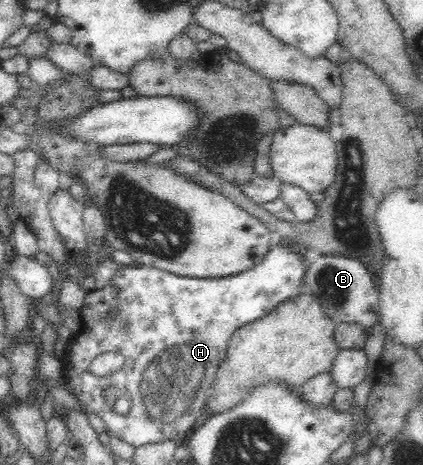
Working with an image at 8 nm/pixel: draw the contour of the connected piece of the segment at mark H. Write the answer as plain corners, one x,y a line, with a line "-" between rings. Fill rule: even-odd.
282,239
277,245
270,246
269,253
257,266
222,278
197,279
146,265
119,265
108,286
91,290
86,295
79,312
83,325
80,332
73,336
70,346
67,346
62,362
66,366
64,376
72,384
77,400
99,416
114,437
134,448
163,440
181,442
188,436
188,430
194,428
196,418
202,414
218,367
226,359
234,331
301,294
299,287
309,263
296,246
296,242
-
106,352
121,354
124,357
122,368
108,376
93,375
88,371
88,366
99,354
-
110,384
120,390
113,406
106,404
103,395

